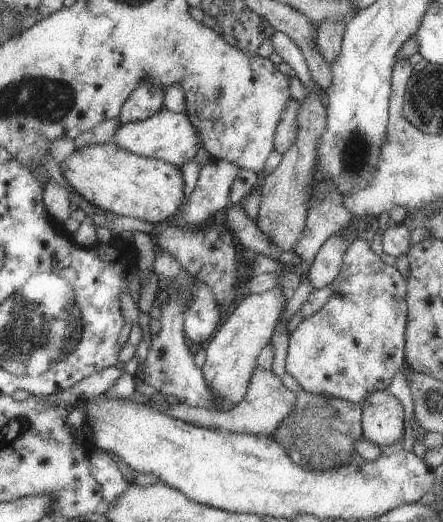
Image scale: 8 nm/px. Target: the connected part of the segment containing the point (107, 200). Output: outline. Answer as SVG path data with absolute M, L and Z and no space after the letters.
M110 142L75 149L64 163L60 163L60 171L82 199L117 217L131 217L157 227L165 224L166 218L179 212L184 204L185 187L178 167L131 154Z

